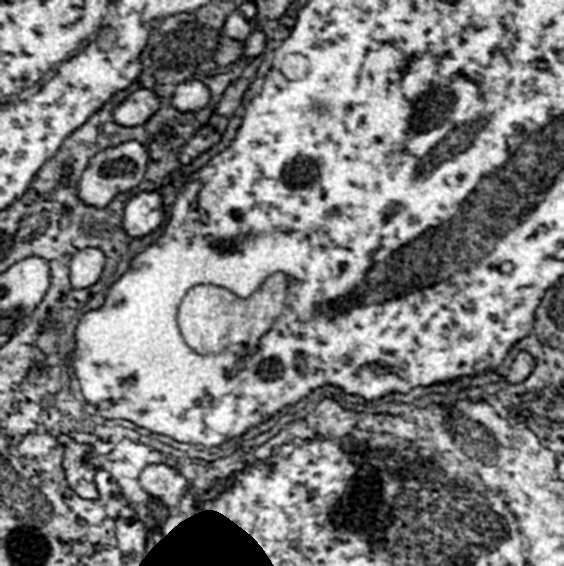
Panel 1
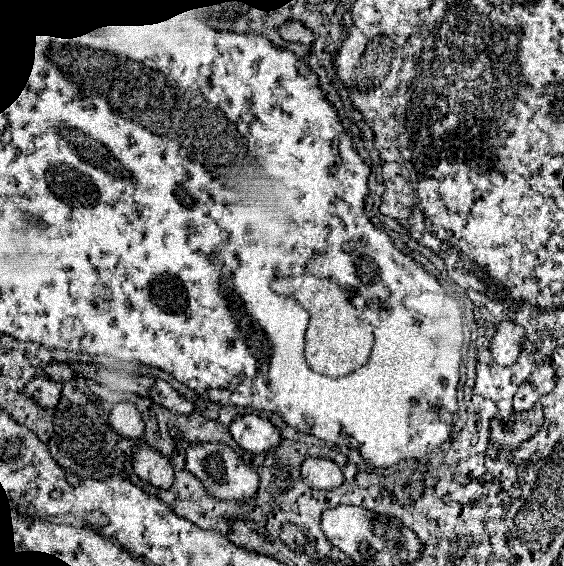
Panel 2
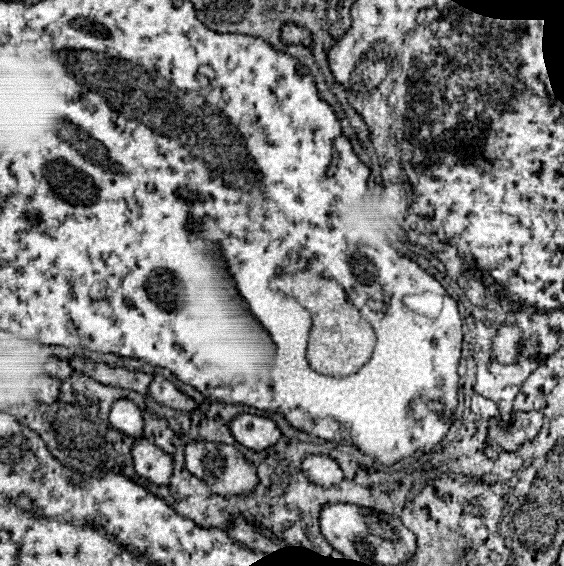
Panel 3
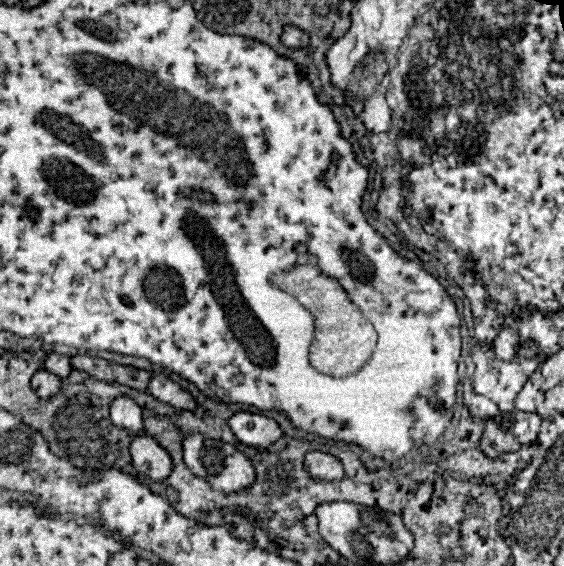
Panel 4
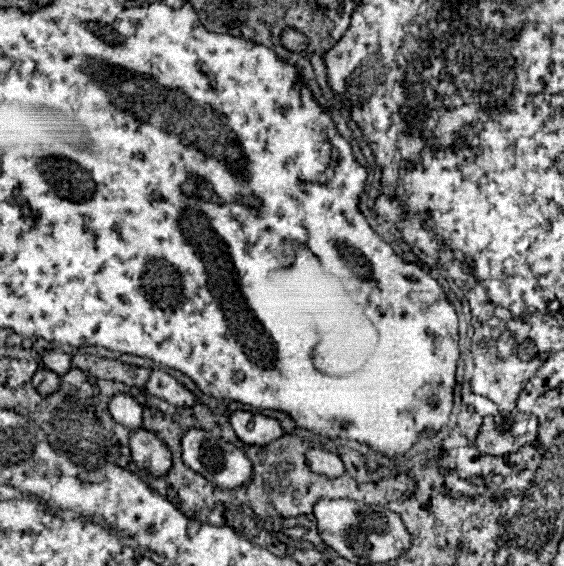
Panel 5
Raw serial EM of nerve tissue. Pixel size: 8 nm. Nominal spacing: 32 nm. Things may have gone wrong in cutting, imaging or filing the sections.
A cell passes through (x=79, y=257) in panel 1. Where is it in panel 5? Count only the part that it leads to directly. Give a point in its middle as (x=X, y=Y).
(x=330, y=464)

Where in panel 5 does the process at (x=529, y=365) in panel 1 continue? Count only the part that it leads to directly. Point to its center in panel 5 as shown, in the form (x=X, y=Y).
(x=292, y=40)

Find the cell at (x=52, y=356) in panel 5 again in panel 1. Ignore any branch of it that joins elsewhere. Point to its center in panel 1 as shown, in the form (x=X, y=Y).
(x=253, y=47)

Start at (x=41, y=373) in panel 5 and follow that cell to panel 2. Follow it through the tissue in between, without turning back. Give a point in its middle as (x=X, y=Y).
(x=46, y=392)

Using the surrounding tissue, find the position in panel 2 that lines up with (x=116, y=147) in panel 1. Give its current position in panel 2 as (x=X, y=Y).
(x=197, y=480)

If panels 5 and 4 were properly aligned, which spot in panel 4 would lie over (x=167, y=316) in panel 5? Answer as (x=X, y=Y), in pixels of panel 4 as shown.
(x=167, y=316)

